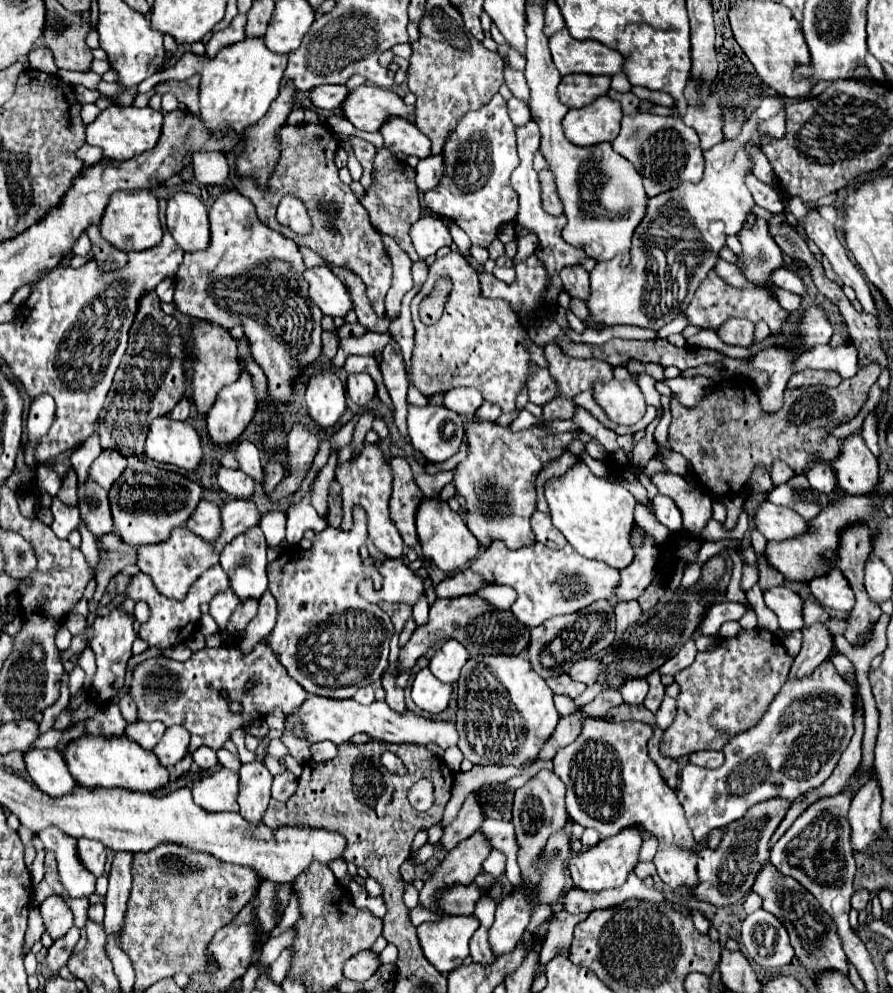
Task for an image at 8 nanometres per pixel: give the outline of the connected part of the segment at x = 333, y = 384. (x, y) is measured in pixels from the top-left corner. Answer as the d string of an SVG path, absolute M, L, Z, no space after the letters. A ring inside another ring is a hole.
M315 370L307 382L305 404L319 428L333 426L345 410L345 386L331 370Z

